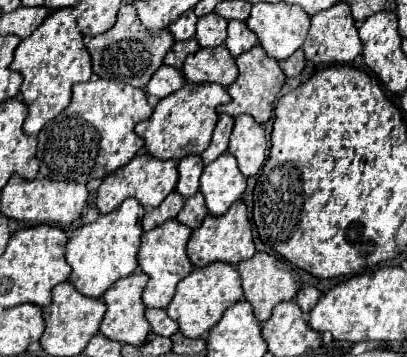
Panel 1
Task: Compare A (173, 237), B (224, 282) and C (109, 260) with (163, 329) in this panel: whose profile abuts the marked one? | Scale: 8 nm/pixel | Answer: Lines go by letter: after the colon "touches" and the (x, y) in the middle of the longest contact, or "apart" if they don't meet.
A: touches (156, 308)
B: touches (172, 319)
C: apart

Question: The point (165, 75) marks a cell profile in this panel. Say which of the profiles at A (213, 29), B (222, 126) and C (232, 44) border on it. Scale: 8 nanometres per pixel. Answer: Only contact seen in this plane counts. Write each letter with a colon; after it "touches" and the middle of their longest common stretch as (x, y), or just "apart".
A: apart
B: apart
C: apart

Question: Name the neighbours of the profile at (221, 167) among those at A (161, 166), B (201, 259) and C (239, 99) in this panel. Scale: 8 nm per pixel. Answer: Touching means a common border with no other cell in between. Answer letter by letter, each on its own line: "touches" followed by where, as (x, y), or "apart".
A: apart
B: touches (226, 210)
C: apart

